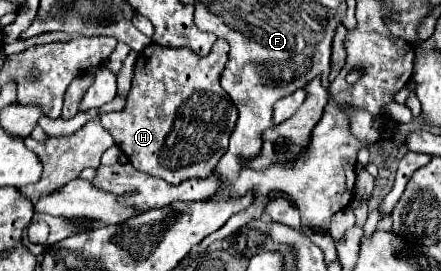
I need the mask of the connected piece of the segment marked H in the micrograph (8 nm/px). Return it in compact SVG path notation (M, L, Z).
M217 39L211 51L203 57L189 49L161 47L155 43L151 43L149 47L145 47L145 51L139 53L125 109L101 117L101 125L113 135L115 145L127 155L133 167L143 173L161 177L163 181L173 185L181 183L183 179L205 177L215 169L221 155L227 151L229 135L233 133L237 123L237 107L219 85L227 55L229 43L225 43L225 39Z

